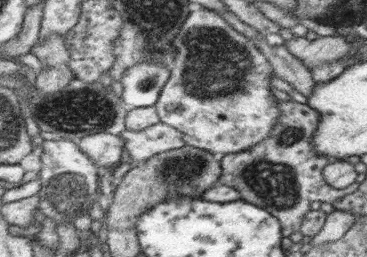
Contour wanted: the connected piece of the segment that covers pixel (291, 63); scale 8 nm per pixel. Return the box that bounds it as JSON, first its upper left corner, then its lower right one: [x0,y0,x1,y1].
[253,36,316,98]

